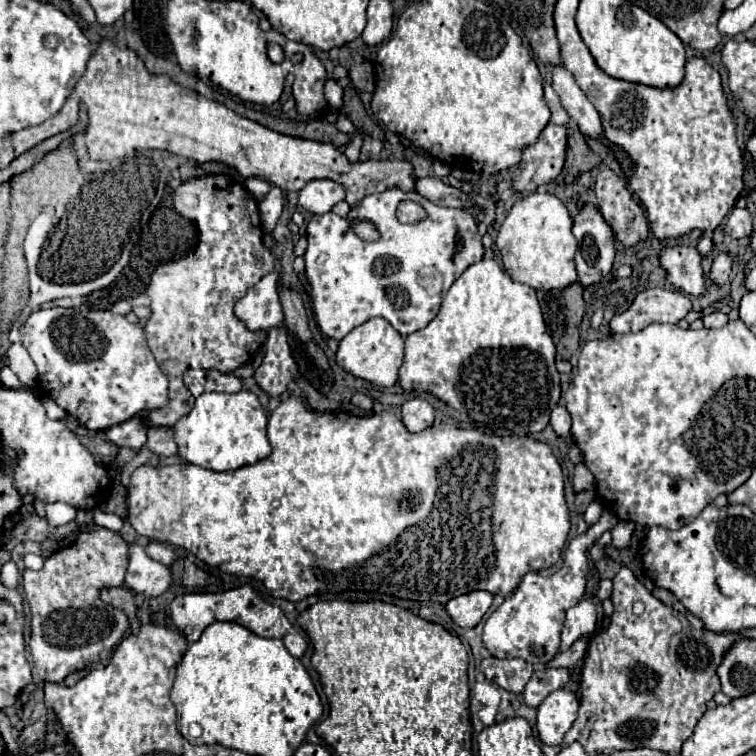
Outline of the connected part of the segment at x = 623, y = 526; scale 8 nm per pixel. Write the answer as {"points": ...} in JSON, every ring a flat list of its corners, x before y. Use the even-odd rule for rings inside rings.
{"points":[[619,521,619,523,611,529,613,545,615,545,617,549,629,547,629,543,631,543,631,535,633,535,633,529,635,529,635,525,633,525,631,521]]}

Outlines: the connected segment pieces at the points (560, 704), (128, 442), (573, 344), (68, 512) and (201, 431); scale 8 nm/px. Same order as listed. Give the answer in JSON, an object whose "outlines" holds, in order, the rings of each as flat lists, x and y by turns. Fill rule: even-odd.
{"outlines":[[[569,689,551,693,537,707,537,733,545,745,561,745,565,733,577,719,579,699]],[[137,415,121,425,107,429,105,435,117,447,131,447,131,449,139,451,147,441,147,425,145,425,145,419],[141,427,143,427,143,433,141,433]],[[573,283,561,291,537,293,545,323,557,347,557,359,571,359,579,349,579,325,585,313,583,287]],[[61,501,49,503,49,505,45,507,45,511,47,511,45,519,47,519,49,525,53,525,53,527,65,525,65,523,73,521,73,519,75,519,75,513,77,513,75,507,71,507,71,505,67,505,67,503,61,503]],[[215,391,199,395,193,409,183,415,171,429,175,435,175,443,179,445,181,459,213,471,231,471,243,465,253,465,269,455,271,447,265,435,265,427,265,411,251,391]]]}

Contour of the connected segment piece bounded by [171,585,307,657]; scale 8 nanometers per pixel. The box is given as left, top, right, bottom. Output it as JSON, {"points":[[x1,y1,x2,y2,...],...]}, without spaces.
{"points":[[249,585,235,587,231,591,221,591,221,593,185,593,185,595,177,595,171,601,171,621,187,637,189,643,195,643,201,637,201,633,205,631,205,627,209,627,215,619,217,621,239,623,239,625,247,627,249,631,253,631,259,637,281,639,285,643,287,651,293,657,301,657,305,653,305,649,307,649,305,637,287,621,287,617,283,615,283,611,277,605,267,603]]}

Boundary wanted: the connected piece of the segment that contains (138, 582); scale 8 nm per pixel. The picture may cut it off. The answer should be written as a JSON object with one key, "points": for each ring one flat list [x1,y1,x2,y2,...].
{"points":[[133,543,129,547,129,567,125,573,125,583,133,593,145,595,147,599,159,597,171,585,173,577,169,567,159,561,153,561,143,545]]}

